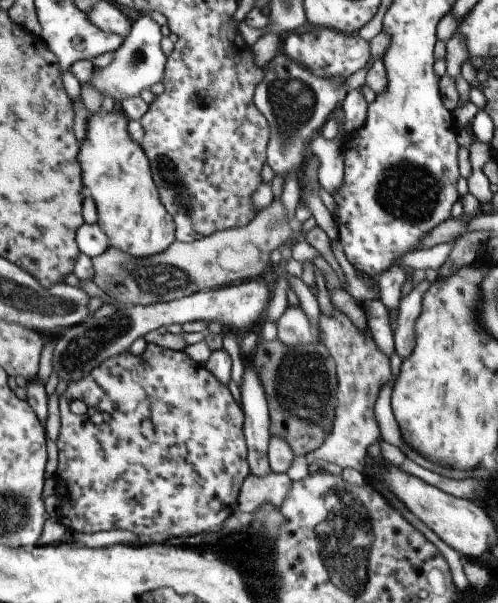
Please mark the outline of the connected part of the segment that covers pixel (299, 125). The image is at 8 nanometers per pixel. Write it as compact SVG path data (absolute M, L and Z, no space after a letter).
M275 55L264 67L264 77L253 91L254 107L269 125L269 140L265 147L265 163L275 175L282 177L280 201L287 218L294 223L294 208L301 204L300 175L309 154L306 145L327 121L336 105L347 94L344 78L321 78L310 70L288 61L286 55Z

